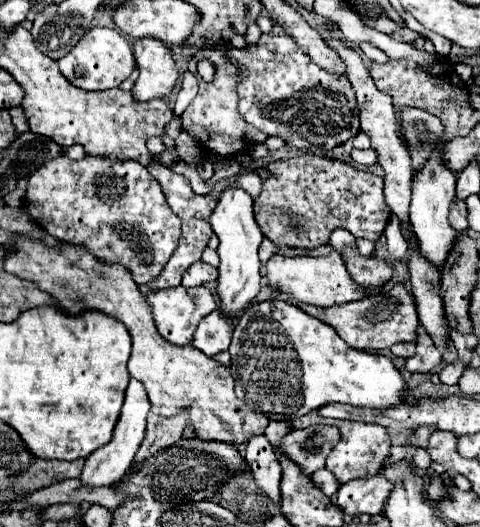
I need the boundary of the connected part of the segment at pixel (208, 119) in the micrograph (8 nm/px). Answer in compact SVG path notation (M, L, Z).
M209 56L209 62L215 64L217 78L213 82L199 80L199 94L187 106L187 110L181 114L183 130L187 130L203 148L207 148L215 154L221 154L221 156L233 156L237 152L251 150L257 142L263 142L267 138L267 134L259 132L251 124L245 124L245 120L239 116L237 92L235 92L237 76L233 76L235 70L227 70L227 62L221 58Z

